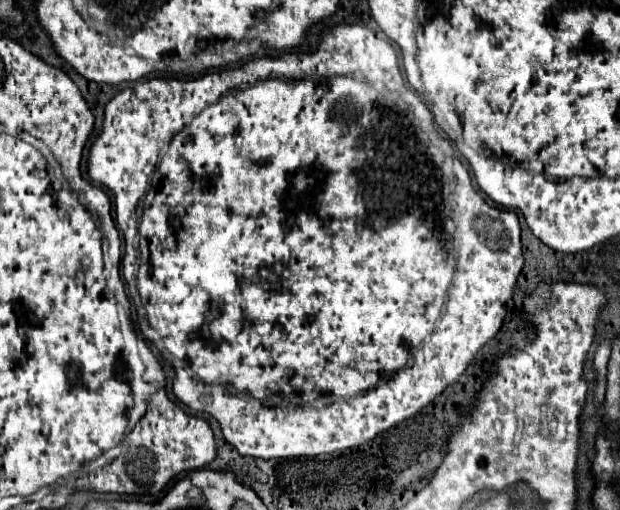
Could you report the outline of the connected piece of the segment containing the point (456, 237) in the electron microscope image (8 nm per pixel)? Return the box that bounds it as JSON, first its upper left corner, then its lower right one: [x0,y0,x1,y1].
[87,24,523,460]

